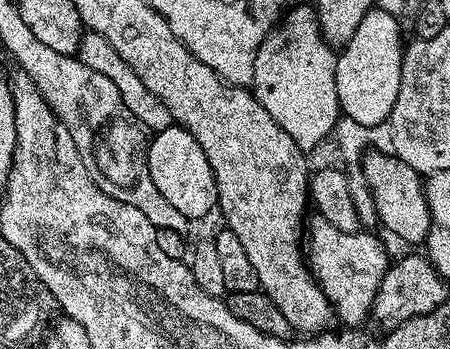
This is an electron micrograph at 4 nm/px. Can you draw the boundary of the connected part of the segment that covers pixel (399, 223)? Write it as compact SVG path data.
M376 151L370 152L360 162L359 168L373 196L380 228L383 227L387 232L394 233L399 240L406 241L409 247L417 247L417 244L420 246L426 240L429 229L434 225L428 199L425 197L426 182L422 174L407 167L407 163L403 163L403 159L399 159L393 153Z

